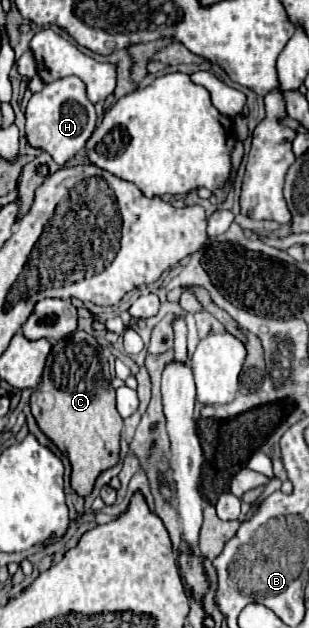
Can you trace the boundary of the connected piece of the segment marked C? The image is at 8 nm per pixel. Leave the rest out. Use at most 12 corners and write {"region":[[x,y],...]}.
{"region":[[97,339],[53,345],[31,395],[79,497],[119,463],[123,419]]}

